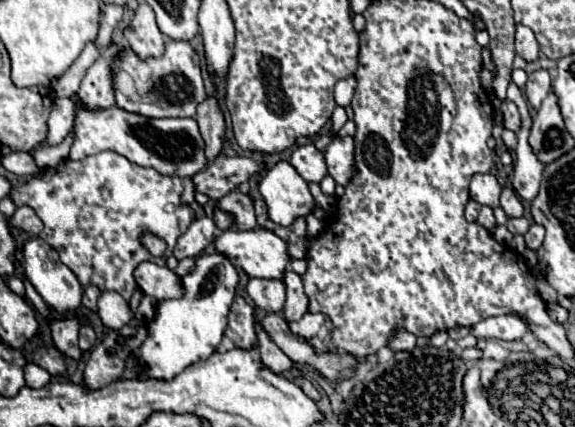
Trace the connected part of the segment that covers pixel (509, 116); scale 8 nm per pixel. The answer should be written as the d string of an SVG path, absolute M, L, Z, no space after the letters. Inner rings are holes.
M506 102L504 104L504 128L512 130L512 132L518 132L520 130L520 112L518 108L512 104L512 102Z

